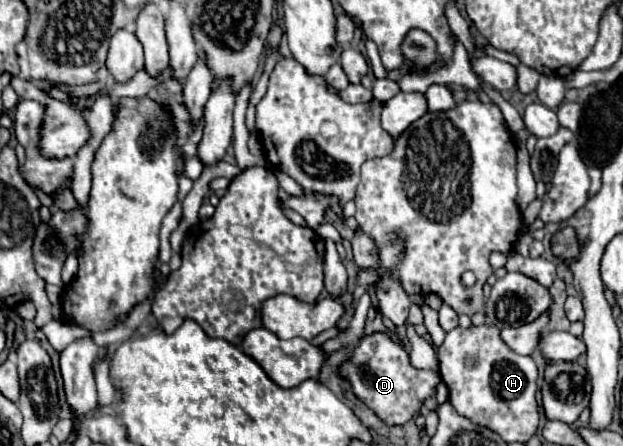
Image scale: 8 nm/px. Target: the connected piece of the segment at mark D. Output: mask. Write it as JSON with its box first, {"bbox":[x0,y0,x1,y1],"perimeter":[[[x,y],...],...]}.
{"bbox":[340,332,440,424],"perimeter":[[[382,332],[362,338],[352,358],[342,364],[340,372],[350,380],[354,394],[364,400],[388,424],[408,422],[440,382],[438,374],[412,368],[402,342],[394,342],[388,334]]]}

